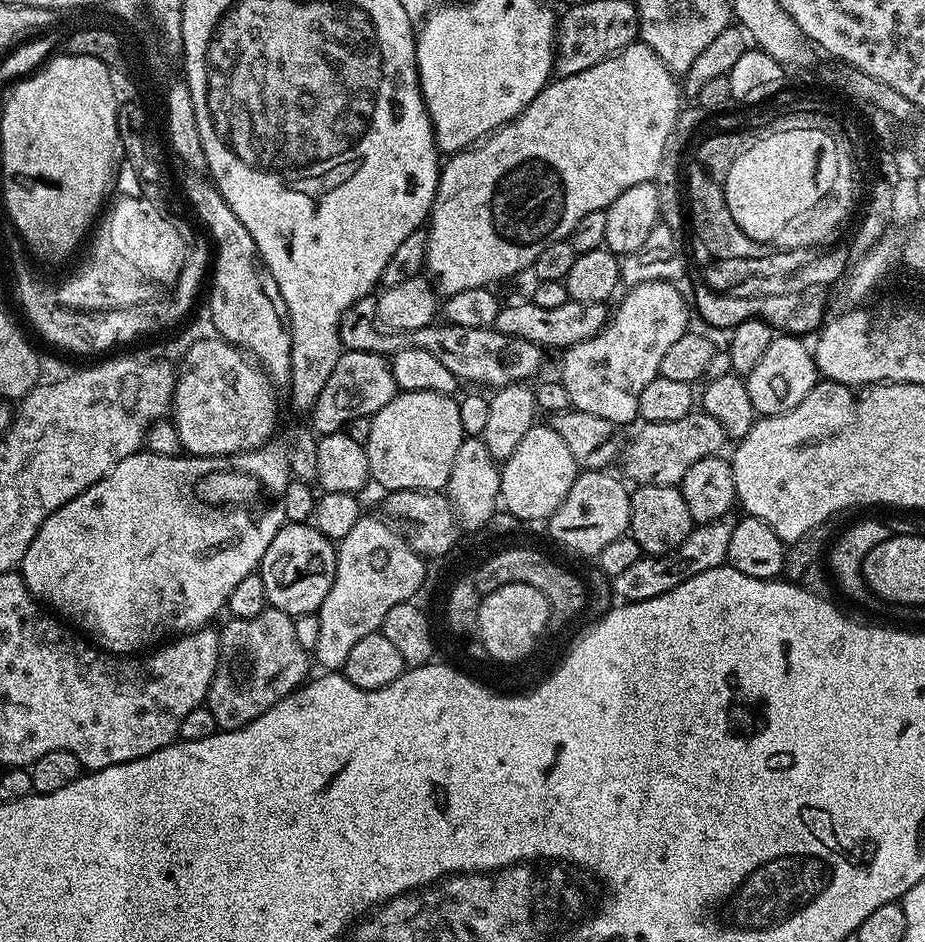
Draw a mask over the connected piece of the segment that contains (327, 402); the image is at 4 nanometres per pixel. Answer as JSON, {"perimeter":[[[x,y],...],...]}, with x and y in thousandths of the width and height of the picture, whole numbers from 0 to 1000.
{"perimeter":[[[369,373],[365,389],[357,396],[357,402],[348,418],[344,418],[344,427],[335,438],[335,453],[346,463],[355,463],[358,459],[375,455],[383,444],[403,442],[417,427],[422,427],[429,418],[423,385],[410,374]]]}

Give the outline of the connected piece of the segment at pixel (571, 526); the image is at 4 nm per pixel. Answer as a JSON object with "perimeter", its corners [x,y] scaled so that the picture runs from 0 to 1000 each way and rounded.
{"perimeter":[[[631,499],[624,504],[621,516],[616,516],[616,524],[608,529],[608,537],[603,537],[603,541],[599,541],[599,546],[590,553],[590,559],[599,576],[606,577],[608,581],[615,582],[627,590],[642,592],[651,584],[651,580],[656,580],[658,575],[664,575],[664,571],[679,565],[681,533],[683,532],[681,518],[669,504],[668,506],[661,505],[659,502],[661,500],[657,499]]]}

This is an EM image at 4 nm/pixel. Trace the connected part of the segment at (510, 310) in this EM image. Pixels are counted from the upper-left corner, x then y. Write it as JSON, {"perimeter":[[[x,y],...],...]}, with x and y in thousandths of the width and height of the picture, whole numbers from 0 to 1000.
{"perimeter":[[[574,318],[554,325],[544,324],[536,339],[535,347],[549,357],[577,363],[584,368],[596,372],[618,369],[650,351],[656,344],[658,330],[654,323],[621,322],[614,320],[598,328],[587,328]]]}

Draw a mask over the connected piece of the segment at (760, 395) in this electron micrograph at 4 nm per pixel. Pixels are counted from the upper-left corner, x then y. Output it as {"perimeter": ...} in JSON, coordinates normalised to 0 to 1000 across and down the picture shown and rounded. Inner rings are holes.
{"perimeter":[[[836,356],[832,368],[828,370],[828,376],[824,376],[824,381],[819,383],[819,389],[811,393],[806,400],[811,427],[815,435],[822,442],[840,442],[850,439],[876,418],[876,414],[884,406],[882,393],[882,380],[877,368],[874,369],[861,357]]]}

